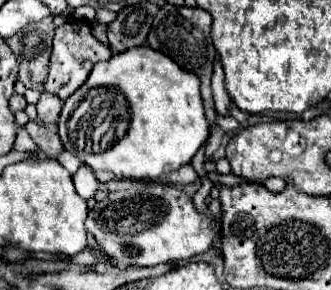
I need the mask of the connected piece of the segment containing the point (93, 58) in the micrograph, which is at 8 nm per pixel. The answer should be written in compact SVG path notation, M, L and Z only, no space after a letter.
M70 18L66 24L62 24L54 30L54 46L52 46L50 66L48 66L48 78L44 80L44 92L50 92L50 94L58 96L60 100L66 100L84 84L84 80L88 78L88 74L96 62L108 60L112 56L110 48L92 36L92 28L88 24L90 22L86 22L86 20Z

